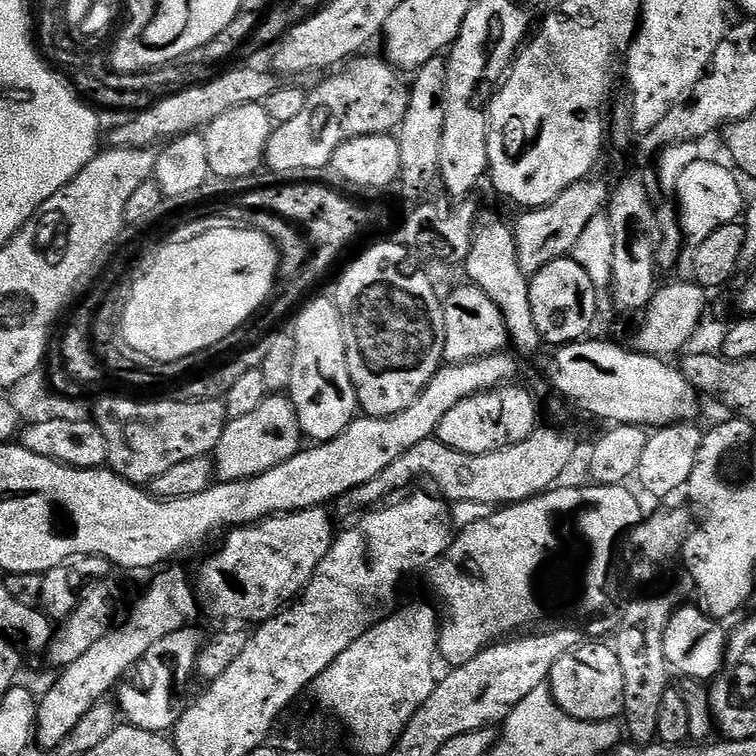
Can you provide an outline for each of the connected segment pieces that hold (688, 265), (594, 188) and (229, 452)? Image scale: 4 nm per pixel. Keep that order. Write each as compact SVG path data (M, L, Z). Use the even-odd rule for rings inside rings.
M697 158L694 163L691 163L690 166L686 168L685 173L683 173L678 180L674 198L678 200L678 202L676 202L676 208L680 221L681 233L685 236L687 247L689 244L689 248L683 249L677 260L676 272L682 275L679 277L690 278L692 276L694 250L698 245L702 244L703 239L706 238L707 235L712 234L714 230L720 226L735 223L743 213L744 197L742 198L742 190L737 178L734 176L735 171L731 167L728 168L722 164L704 160L704 158Z
M589 178L574 182L554 202L541 208L524 210L519 213L516 224L514 220L514 235L518 250L518 266L528 277L538 274L542 266L550 266L550 262L565 259L578 246L578 238L582 238L582 230L590 224L595 216L601 215L602 209L610 199L610 188L606 183Z
M270 394L251 414L246 414L242 418L234 418L228 421L224 428L222 438L218 442L214 453L214 476L217 481L229 484L235 480L249 480L255 476L260 476L266 470L294 458L294 454L301 451L302 433L300 423L296 417L296 407L284 394Z

